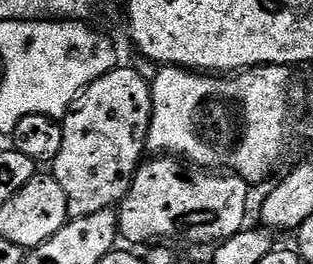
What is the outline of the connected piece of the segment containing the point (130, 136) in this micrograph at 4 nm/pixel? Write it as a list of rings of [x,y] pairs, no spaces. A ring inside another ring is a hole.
[[[117,66],[112,72],[98,78],[72,103],[72,109],[62,118],[62,150],[50,165],[50,174],[66,193],[66,206],[73,220],[98,214],[98,210],[115,209],[130,190],[136,170],[146,156],[148,131],[152,117],[152,86],[137,74],[135,67]]]

